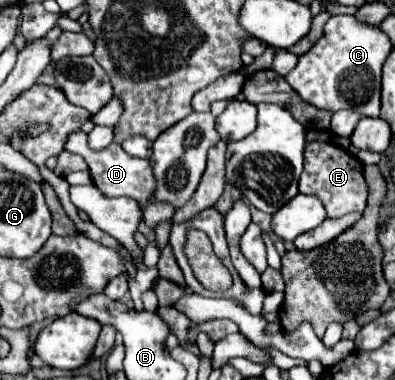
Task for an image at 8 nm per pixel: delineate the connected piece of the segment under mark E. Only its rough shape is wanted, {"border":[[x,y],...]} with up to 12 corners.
{"border":[[330,141],[304,151],[300,193],[328,217],[366,209],[364,165]]}

